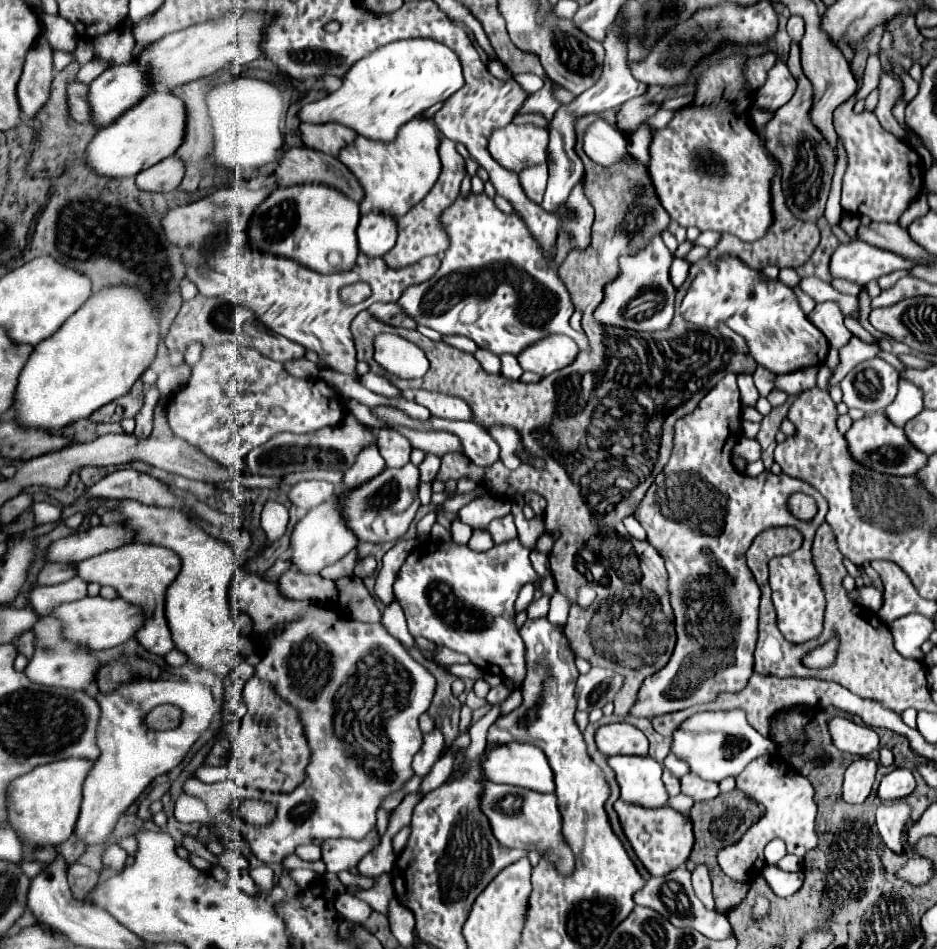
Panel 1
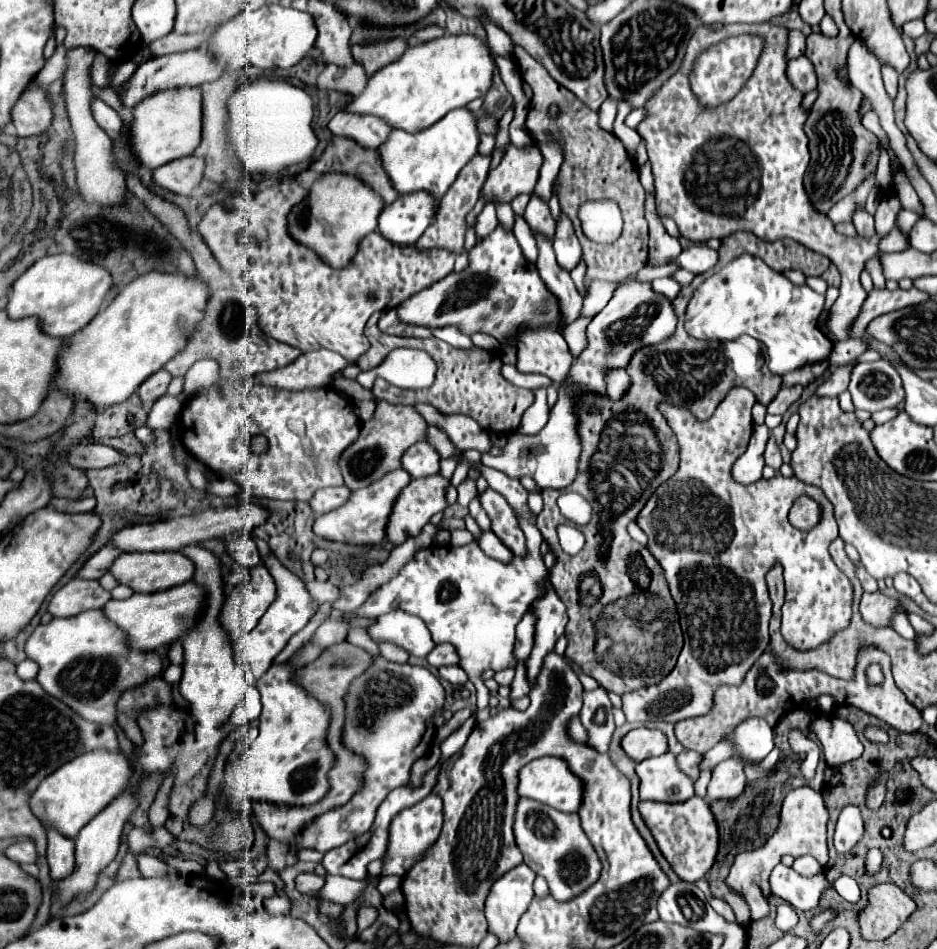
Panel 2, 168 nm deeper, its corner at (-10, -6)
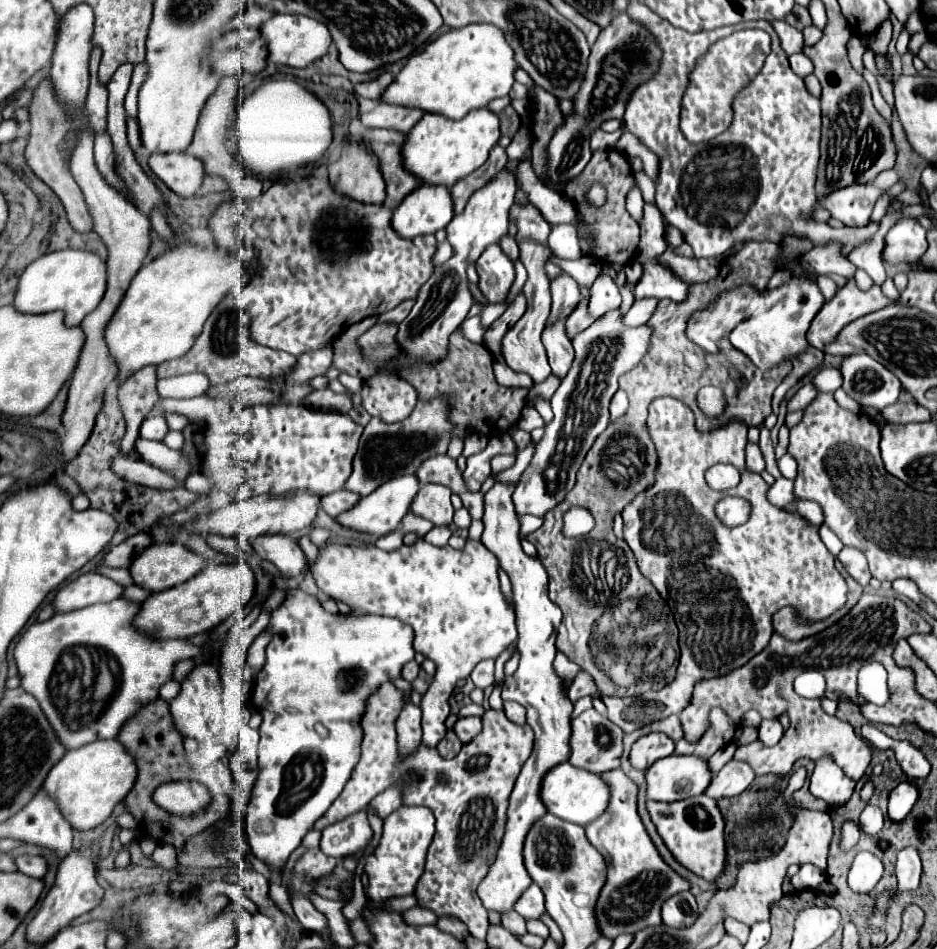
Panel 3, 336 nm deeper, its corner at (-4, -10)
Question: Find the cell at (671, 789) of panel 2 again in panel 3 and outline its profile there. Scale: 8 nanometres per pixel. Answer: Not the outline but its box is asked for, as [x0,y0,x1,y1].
[646,755,712,801]

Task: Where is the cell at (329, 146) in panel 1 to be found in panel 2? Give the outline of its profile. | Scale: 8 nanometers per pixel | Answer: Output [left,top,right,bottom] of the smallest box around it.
[328,111,392,147]

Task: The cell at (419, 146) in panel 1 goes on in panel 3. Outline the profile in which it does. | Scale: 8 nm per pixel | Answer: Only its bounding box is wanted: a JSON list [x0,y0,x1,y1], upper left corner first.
[400,107,498,187]

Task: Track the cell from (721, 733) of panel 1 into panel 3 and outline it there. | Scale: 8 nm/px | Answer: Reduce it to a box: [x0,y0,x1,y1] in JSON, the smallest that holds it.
[758,719,784,747]

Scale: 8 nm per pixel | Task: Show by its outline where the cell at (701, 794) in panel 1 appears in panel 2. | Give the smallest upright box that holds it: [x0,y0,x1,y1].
[706,759,746,801]

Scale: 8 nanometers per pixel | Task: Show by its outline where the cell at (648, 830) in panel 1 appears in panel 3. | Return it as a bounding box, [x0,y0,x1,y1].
[646,795,726,881]

